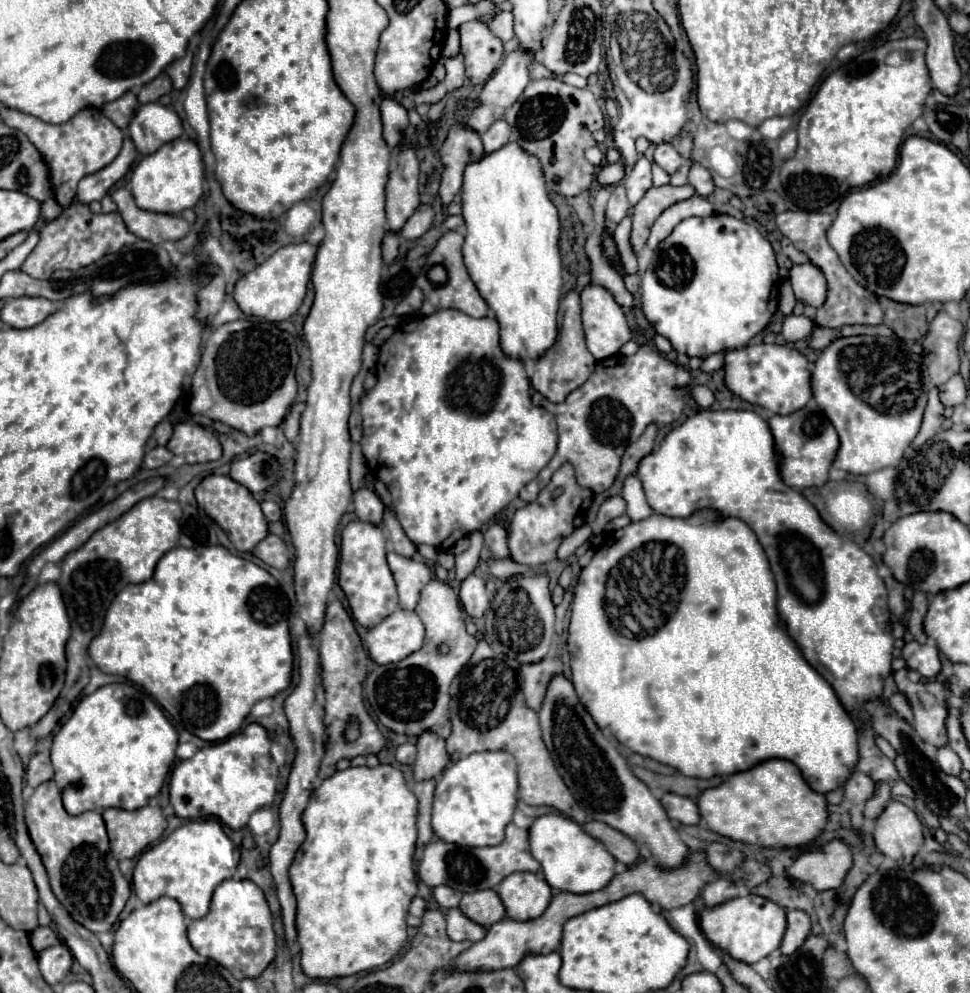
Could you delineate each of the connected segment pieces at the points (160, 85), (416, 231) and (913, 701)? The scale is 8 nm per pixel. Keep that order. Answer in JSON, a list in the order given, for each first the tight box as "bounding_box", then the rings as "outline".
[{"bounding_box":[138,73,172,105],"outline":[[[160,73],[154,81],[150,81],[148,85],[142,87],[142,91],[138,93],[138,101],[144,105],[144,103],[152,103],[152,101],[158,101],[162,95],[170,93],[172,91],[172,83],[170,83],[170,77],[166,73]]]},{"bounding_box":[400,205,434,239],"outline":[[[420,205],[416,209],[416,213],[406,221],[406,225],[400,231],[400,235],[406,237],[406,239],[418,239],[432,227],[432,223],[434,223],[434,209],[432,209],[432,205]]]},{"bounding_box":[894,669,950,747],"outline":[[[908,669],[896,671],[894,679],[898,691],[906,695],[912,707],[916,733],[934,747],[946,745],[946,699],[950,697],[950,691],[944,689],[940,681],[910,681]]]}]

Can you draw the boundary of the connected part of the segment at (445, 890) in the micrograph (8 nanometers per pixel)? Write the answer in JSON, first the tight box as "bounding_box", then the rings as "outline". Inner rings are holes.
{"bounding_box":[434,885,462,909],"outline":[[[440,885],[440,887],[434,889],[434,899],[436,899],[438,905],[444,907],[444,909],[458,907],[460,897],[462,897],[462,893],[456,891],[456,889],[452,889],[452,887],[448,887],[448,885]]]}

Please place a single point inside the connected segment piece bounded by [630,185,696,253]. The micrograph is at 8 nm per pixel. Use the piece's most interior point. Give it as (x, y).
(657, 199)

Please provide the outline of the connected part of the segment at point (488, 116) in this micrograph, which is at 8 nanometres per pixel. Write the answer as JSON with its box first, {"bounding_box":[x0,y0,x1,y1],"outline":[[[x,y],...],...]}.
{"bounding_box":[466,51,534,133],"outline":[[[514,51],[510,53],[502,67],[484,83],[476,109],[468,113],[466,125],[470,129],[476,129],[476,133],[484,133],[496,117],[504,117],[504,111],[516,103],[520,93],[526,89],[530,83],[528,77],[528,63],[534,59],[534,55],[524,53],[524,51]]]}

